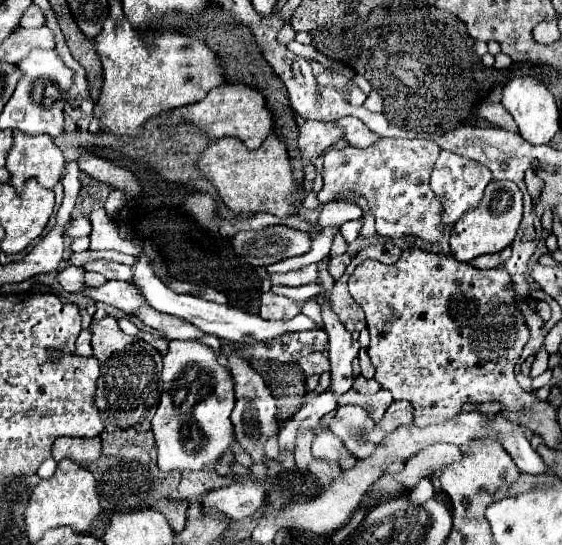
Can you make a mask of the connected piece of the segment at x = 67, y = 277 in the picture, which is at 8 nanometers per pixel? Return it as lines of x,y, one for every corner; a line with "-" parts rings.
67,265
67,267
57,275
57,281
61,283
61,287
63,287
67,293
75,293
75,291
87,289
87,285
83,283
83,273
85,273
85,269
75,267
75,265

